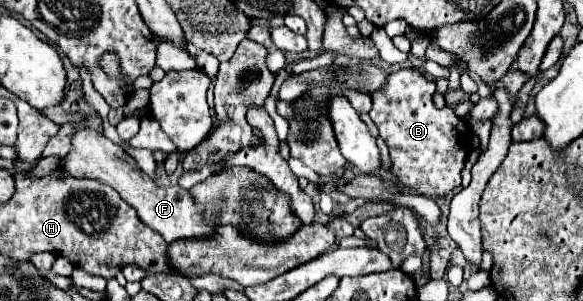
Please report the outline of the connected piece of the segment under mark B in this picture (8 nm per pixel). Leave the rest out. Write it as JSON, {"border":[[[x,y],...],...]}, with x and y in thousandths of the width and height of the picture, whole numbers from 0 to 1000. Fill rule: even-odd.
{"border":[[[690,226],[666,252],[662,299],[638,319],[635,392],[669,492],[679,605],[717,631],[717,645],[765,651],[789,618],[789,571],[810,498],[810,439],[803,432],[803,412],[779,379],[779,352],[803,332],[803,312],[789,292],[779,306],[768,299],[765,359],[748,359],[741,326],[744,272],[731,266],[727,246],[710,226]]]}

